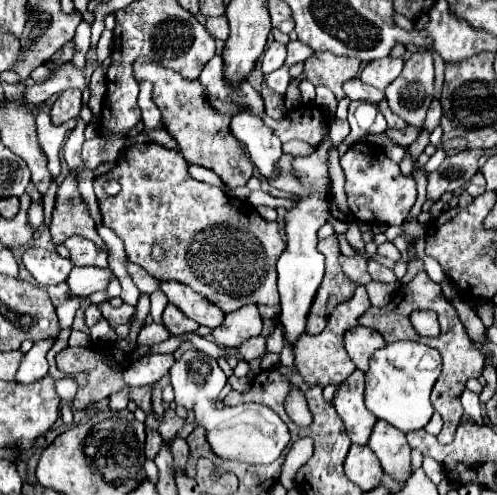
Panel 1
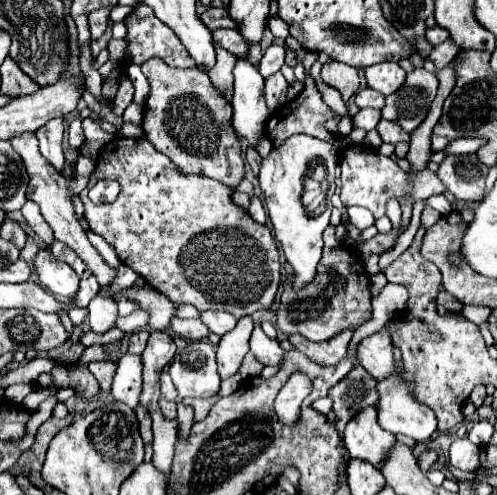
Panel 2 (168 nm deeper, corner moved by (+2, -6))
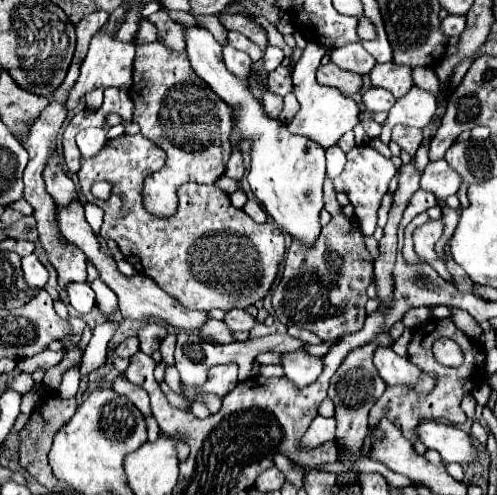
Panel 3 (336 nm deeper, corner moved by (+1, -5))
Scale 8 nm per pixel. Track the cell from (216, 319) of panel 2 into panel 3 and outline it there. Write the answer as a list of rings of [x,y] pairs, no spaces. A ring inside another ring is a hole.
[[[231,309],[225,315],[225,325],[229,325],[231,331],[249,331],[257,323],[255,317],[251,317],[243,309]]]

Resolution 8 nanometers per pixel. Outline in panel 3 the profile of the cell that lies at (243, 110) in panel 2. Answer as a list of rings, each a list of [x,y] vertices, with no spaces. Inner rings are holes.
[[[227,45],[227,47],[223,47],[223,59],[225,59],[227,69],[235,77],[241,77],[241,79],[251,77],[251,59],[249,59],[247,53],[241,53],[241,51]]]

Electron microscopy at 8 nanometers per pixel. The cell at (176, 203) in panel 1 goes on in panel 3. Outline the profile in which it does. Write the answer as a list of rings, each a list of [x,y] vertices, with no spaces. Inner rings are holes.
[[[121,135],[115,139],[109,139],[105,147],[91,159],[81,159],[79,169],[79,185],[81,193],[89,203],[97,203],[103,207],[103,227],[99,235],[103,239],[111,239],[119,245],[119,251],[123,257],[137,269],[137,273],[145,273],[151,277],[165,293],[175,297],[181,305],[187,309],[197,311],[211,311],[211,309],[247,309],[249,305],[255,305],[261,301],[277,275],[279,263],[285,255],[285,239],[283,233],[269,223],[255,223],[243,209],[233,207],[229,195],[219,189],[217,185],[199,185],[199,183],[185,183],[179,187],[179,207],[177,213],[171,217],[157,217],[149,213],[143,205],[141,189],[145,177],[153,175],[163,167],[163,149],[157,147],[153,141],[149,141],[143,135]],[[93,181],[109,181],[113,185],[113,193],[107,201],[95,201],[91,195]]]

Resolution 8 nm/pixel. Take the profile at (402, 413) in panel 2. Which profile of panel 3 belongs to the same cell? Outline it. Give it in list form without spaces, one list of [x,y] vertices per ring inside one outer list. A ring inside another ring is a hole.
[[[421,419],[415,431],[419,441],[427,449],[435,449],[441,453],[443,463],[473,463],[477,459],[469,433],[453,425]]]

